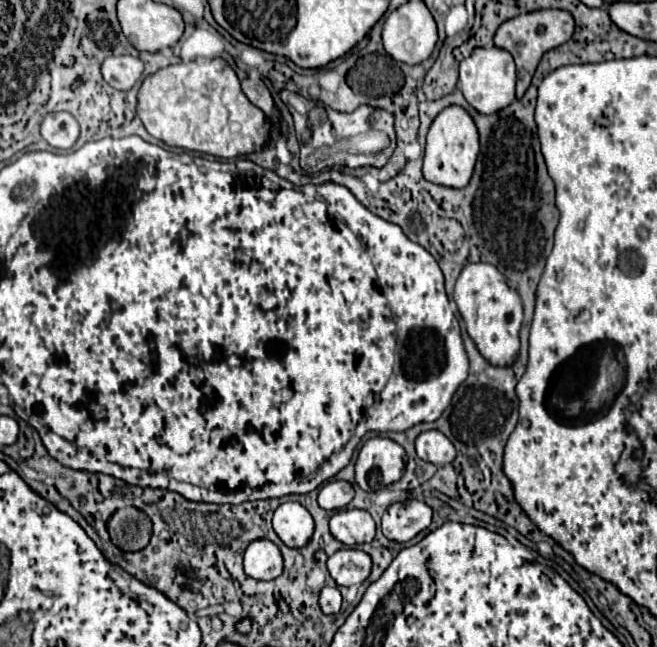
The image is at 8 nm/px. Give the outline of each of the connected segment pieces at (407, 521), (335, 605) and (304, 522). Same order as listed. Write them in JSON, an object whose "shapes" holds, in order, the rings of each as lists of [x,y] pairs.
{"shapes":[[[[418,499],[394,503],[382,517],[382,533],[398,543],[406,543],[424,531],[432,521],[432,509]]],[[[324,587],[322,593],[320,593],[320,607],[326,615],[330,613],[338,613],[340,611],[340,605],[342,605],[342,595],[338,589],[334,587]]],[[[292,501],[282,503],[274,511],[272,525],[274,525],[276,535],[284,541],[284,545],[296,547],[296,549],[304,547],[314,531],[314,521],[312,521],[312,515],[308,513],[308,509],[302,507],[300,503],[292,503]]]]}

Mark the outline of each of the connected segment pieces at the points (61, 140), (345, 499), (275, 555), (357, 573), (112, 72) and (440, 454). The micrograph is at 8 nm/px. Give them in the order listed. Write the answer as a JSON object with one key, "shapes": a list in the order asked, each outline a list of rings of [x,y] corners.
{"shapes":[[[[48,113],[40,127],[42,137],[54,149],[72,149],[78,139],[78,121],[70,113]]],[[[328,481],[318,493],[318,505],[326,511],[344,509],[354,497],[354,489],[348,481]]],[[[256,539],[246,547],[244,571],[254,579],[276,579],[282,573],[280,549],[270,539]]],[[[340,549],[328,557],[328,571],[338,585],[350,587],[362,583],[372,569],[372,559],[368,553],[358,549]]],[[[122,55],[122,57],[106,57],[102,63],[104,81],[120,91],[128,91],[142,75],[144,63],[138,57]]],[[[430,429],[430,431],[422,431],[416,437],[416,453],[420,459],[430,461],[434,465],[444,465],[454,461],[456,457],[456,449],[450,443],[450,439],[438,431],[438,429]]]]}

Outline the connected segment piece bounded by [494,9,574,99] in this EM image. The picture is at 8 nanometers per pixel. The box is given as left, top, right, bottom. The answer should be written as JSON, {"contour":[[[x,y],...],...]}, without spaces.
{"contour":[[[542,9],[542,11],[532,11],[532,13],[522,13],[518,17],[512,17],[500,25],[500,29],[494,35],[494,43],[502,49],[508,49],[516,61],[516,71],[518,71],[518,83],[516,83],[516,97],[520,99],[524,91],[530,87],[532,75],[536,71],[536,65],[540,57],[568,41],[574,33],[574,17],[564,11],[564,9]]]}

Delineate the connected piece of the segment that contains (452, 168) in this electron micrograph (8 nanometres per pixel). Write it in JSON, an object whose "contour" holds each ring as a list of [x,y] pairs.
{"contour":[[[460,105],[446,107],[432,121],[426,135],[424,165],[422,165],[426,181],[436,185],[446,185],[446,187],[466,187],[472,177],[478,151],[480,151],[480,141],[478,141],[478,129],[474,119]]]}

